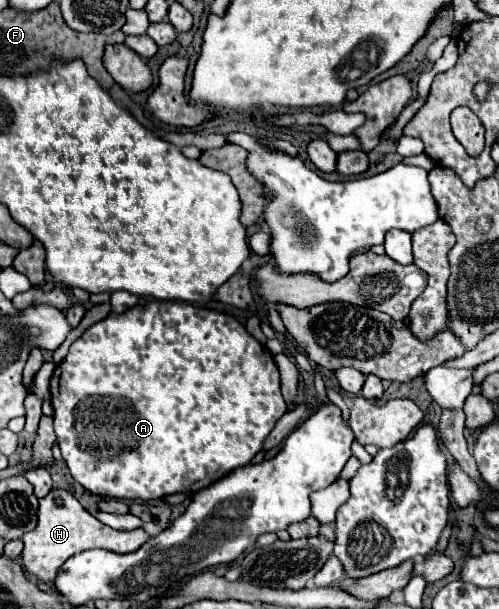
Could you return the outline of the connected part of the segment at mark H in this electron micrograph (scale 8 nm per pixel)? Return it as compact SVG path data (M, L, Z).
M53 489L49 495L39 499L37 527L21 537L21 541L25 545L23 553L21 553L21 561L23 561L23 567L29 573L37 575L43 583L53 583L55 575L59 573L59 567L73 553L79 553L85 549L95 549L95 547L115 551L115 553L131 553L131 551L137 551L147 539L149 539L149 535L143 529L117 531L117 529L103 525L101 521L97 521L97 517L93 517L89 511L83 509L83 505L71 495L71 491Z

